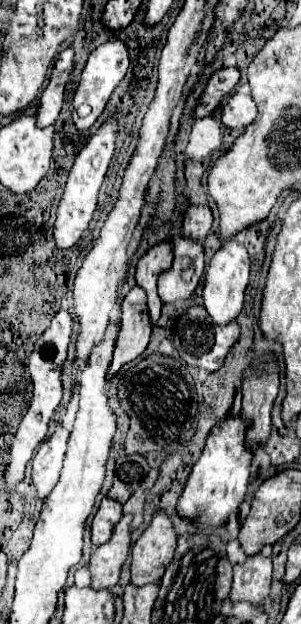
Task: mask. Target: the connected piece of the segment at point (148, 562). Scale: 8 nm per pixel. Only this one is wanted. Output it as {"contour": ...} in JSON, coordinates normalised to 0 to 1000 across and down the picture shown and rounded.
{"contour":[[[548,821],[502,830],[488,849],[435,878],[435,933],[455,939],[528,933],[581,885],[588,856]]]}

